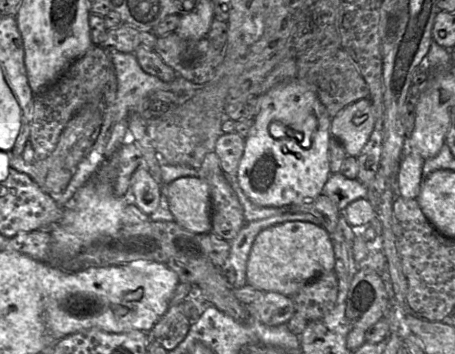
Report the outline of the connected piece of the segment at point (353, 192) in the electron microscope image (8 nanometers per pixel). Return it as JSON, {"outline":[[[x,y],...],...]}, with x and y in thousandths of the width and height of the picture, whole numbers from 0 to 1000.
{"outline":[[[730,489],[712,523],[705,551],[723,556],[747,596],[756,596],[771,571],[807,559],[809,528],[787,506],[769,508],[749,489]]]}

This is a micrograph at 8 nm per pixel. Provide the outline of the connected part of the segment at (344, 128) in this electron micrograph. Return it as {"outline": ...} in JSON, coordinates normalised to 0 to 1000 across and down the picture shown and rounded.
{"outline":[[[791,280],[752,308],[727,339],[725,370],[756,415],[765,441],[785,446],[813,390],[824,350],[820,302],[813,280]]]}

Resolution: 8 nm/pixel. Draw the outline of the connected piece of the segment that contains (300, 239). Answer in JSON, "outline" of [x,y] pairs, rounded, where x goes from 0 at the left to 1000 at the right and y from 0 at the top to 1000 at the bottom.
{"outline":[[[635,624],[576,650],[556,684],[543,740],[543,802],[578,825],[642,836],[705,774],[732,766],[734,703],[727,664],[701,636]]]}

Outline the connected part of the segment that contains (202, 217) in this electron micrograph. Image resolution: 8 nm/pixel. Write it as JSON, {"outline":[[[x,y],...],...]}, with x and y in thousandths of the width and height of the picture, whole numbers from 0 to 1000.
{"outline":[[[396,500],[365,525],[365,554],[396,638],[435,661],[466,655],[462,534],[446,506]]]}

